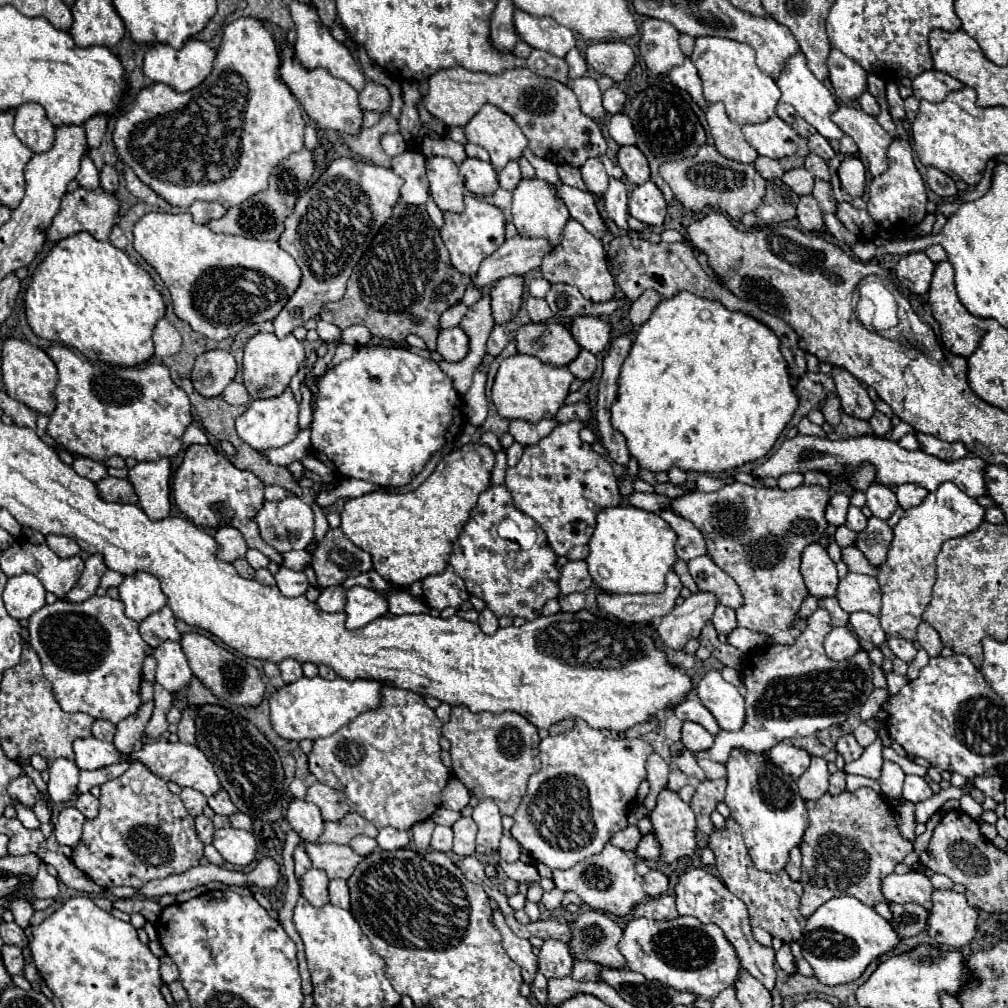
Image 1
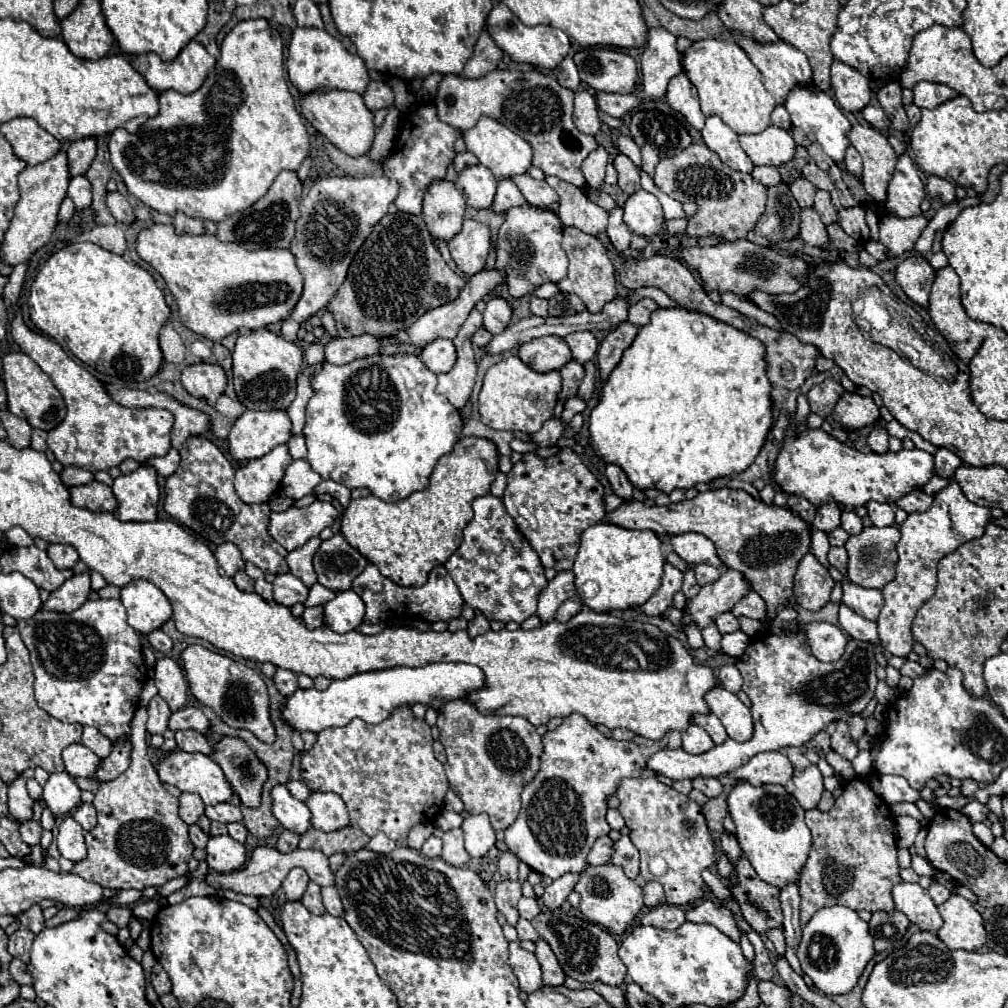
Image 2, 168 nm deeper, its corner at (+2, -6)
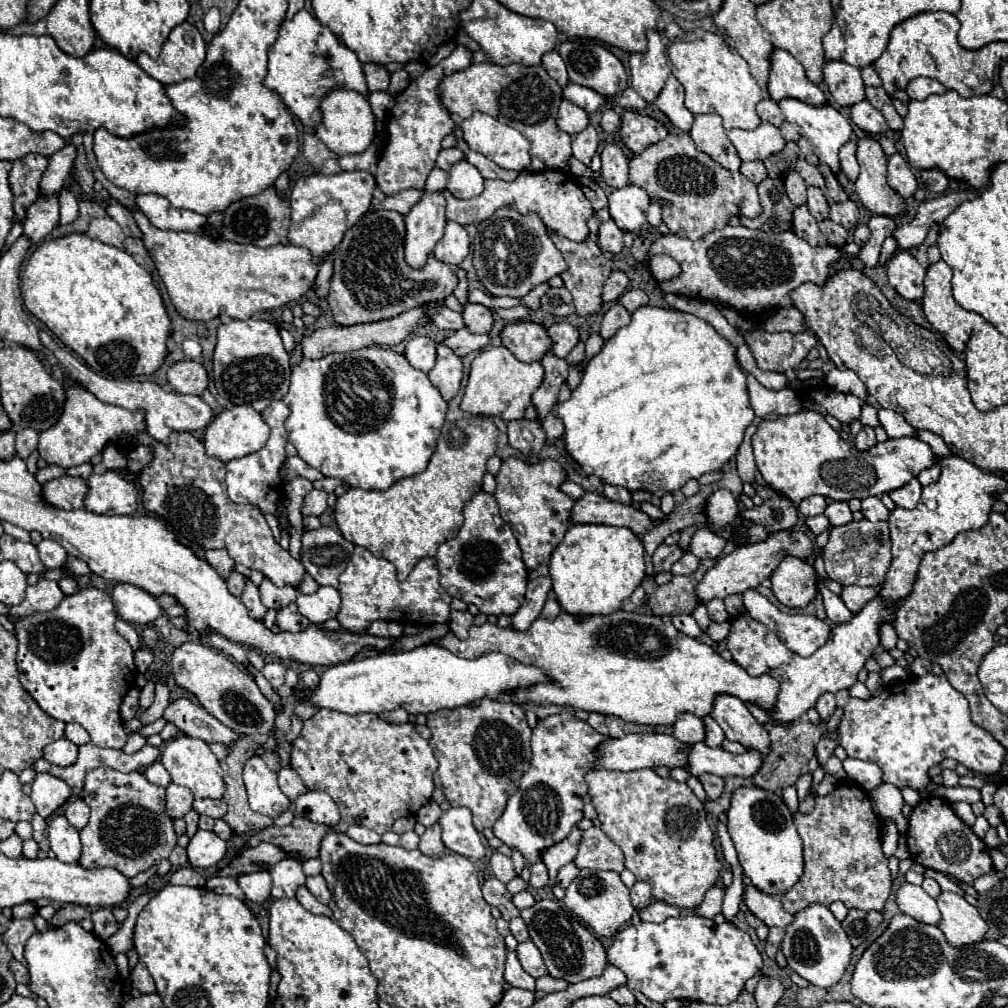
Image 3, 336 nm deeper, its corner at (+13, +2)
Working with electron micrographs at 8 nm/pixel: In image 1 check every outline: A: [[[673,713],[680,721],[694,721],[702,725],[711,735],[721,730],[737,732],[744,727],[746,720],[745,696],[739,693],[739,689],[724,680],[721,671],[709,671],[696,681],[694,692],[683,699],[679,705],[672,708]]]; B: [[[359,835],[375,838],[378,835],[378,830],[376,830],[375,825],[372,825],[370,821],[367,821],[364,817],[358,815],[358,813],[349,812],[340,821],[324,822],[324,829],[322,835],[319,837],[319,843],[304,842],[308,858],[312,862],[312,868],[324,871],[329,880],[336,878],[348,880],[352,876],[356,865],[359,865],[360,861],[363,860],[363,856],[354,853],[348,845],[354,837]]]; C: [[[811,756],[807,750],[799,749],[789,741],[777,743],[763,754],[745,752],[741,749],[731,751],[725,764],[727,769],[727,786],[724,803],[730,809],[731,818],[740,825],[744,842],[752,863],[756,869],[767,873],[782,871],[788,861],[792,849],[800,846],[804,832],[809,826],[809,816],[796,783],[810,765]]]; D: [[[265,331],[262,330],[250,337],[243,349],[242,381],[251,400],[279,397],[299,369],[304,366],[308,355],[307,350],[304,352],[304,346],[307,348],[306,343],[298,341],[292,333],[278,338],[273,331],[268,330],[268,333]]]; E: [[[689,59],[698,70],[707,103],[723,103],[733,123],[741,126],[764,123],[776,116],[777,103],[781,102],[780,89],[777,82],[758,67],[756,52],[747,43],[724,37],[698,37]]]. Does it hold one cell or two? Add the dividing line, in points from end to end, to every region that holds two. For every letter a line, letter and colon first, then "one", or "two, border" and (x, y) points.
A: two, border (693, 692), (701, 700), (703, 706), (713, 716), (721, 729)
B: two, border (318, 843), (335, 842), (347, 844)
C: two, border (763, 754), (767, 761), (781, 768), (795, 780)
D: one
E: one

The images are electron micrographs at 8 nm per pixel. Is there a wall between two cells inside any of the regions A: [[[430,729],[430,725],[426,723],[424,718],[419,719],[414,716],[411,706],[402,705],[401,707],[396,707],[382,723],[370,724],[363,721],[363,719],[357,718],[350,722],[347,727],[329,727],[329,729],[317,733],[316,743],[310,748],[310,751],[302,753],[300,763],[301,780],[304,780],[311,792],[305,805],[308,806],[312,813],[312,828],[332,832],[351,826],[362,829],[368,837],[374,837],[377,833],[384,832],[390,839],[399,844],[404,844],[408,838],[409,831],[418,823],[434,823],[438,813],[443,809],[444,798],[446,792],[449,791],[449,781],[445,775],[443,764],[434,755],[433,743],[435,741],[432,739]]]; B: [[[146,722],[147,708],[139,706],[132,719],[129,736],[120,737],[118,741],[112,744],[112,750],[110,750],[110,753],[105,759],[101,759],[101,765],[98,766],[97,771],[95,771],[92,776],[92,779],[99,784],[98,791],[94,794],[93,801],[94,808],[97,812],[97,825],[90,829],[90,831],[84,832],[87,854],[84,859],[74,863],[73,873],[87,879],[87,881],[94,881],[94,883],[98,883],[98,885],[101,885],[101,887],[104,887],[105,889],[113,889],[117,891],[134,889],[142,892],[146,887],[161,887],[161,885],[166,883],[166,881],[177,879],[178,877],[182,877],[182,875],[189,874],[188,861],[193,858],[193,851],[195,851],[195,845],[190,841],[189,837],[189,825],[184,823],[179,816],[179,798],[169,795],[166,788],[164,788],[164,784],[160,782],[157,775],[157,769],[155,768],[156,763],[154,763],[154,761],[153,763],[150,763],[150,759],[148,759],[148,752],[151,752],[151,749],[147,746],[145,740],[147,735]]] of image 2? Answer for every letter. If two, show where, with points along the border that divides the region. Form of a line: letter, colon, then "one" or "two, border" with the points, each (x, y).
A: two, border (311, 792), (335, 792), (341, 798), (348, 811), (349, 825)
B: two, border (130, 736), (131, 755), (129, 765), (115, 778), (99, 784)

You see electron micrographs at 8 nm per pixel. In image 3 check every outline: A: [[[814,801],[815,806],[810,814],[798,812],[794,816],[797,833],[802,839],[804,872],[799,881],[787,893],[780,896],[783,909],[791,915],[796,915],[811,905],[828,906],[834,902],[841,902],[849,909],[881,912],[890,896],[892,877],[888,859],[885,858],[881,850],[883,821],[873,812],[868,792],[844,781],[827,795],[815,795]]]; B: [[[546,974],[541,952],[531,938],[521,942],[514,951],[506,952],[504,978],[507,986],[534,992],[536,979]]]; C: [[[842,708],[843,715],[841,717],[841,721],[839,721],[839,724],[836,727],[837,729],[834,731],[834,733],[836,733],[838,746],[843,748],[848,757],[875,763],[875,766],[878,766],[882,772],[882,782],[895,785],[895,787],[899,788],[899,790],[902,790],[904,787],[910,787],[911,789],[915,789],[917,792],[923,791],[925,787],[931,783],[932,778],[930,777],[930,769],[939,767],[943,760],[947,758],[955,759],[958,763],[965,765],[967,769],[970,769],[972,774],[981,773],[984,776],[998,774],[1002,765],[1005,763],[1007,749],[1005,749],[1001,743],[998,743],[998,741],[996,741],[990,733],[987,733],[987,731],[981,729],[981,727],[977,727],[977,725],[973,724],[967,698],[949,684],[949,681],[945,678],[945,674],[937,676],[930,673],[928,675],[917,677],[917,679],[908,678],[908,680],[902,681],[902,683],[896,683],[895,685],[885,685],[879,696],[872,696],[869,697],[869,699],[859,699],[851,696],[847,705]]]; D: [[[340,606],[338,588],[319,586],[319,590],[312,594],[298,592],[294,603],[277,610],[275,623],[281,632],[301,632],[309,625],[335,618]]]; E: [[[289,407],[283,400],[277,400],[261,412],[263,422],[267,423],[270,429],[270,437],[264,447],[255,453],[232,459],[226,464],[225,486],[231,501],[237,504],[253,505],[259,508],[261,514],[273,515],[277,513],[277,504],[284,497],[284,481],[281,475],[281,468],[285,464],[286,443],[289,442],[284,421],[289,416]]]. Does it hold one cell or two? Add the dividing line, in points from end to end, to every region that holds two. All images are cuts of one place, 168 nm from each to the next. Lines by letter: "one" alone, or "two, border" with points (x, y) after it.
A: one
B: two, border (514, 950), (520, 966), (535, 980)
C: one
D: two, border (294, 602), (298, 612), (312, 623)
E: one

